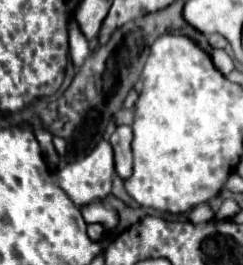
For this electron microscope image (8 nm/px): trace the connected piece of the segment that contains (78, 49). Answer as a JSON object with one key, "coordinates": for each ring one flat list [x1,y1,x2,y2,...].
{"coordinates":[[72,19,68,23,68,37,70,37,70,57,72,57,74,65,80,67,84,63,84,59,90,55,90,41,80,31,80,25,76,23,76,19]]}

